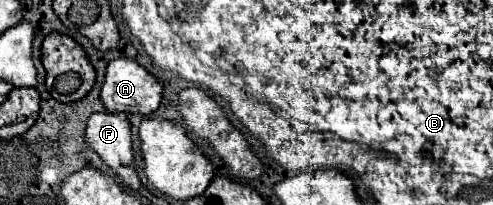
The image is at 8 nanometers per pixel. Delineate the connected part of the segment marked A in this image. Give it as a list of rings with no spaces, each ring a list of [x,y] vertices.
[[[116,58],[108,62],[106,78],[100,88],[100,102],[106,110],[116,112],[116,114],[148,116],[150,112],[158,108],[160,98],[162,98],[162,84],[152,74],[148,74],[138,62],[130,58]]]

